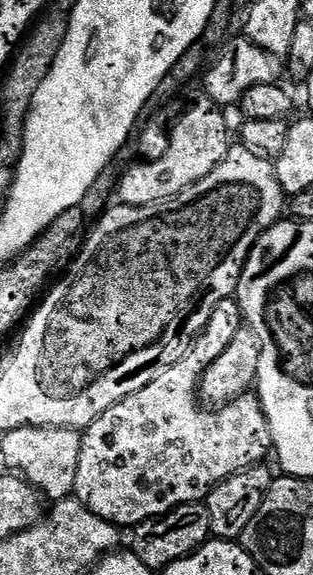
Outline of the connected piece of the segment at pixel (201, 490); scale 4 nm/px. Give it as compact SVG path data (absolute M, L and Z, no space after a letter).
M237 298L220 301L206 330L198 336L185 357L176 361L176 365L164 369L164 373L160 373L156 381L144 385L144 389L112 405L112 409L105 411L92 426L85 428L80 445L80 466L76 468L74 495L85 507L92 509L96 517L122 529L133 529L146 519L154 519L180 505L205 500L218 483L232 477L237 471L259 466L265 460L262 458L271 454L274 446L272 433L257 394L242 394L225 407L217 409L203 406L198 394L202 375L212 365L212 361L216 361L216 357L220 357L220 353L232 345L232 337L236 337L243 325L244 316L238 307Z

